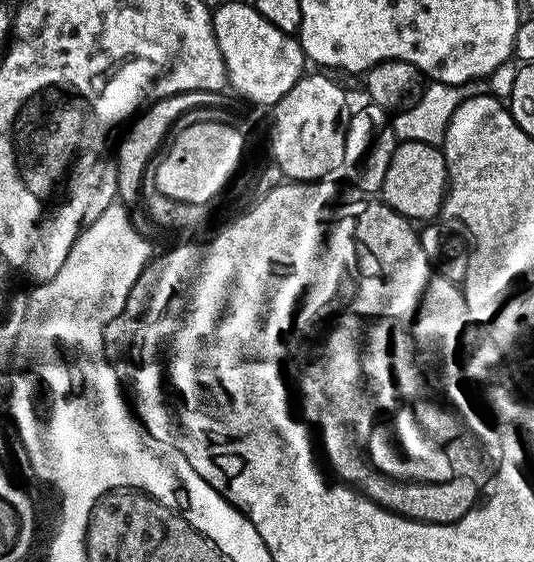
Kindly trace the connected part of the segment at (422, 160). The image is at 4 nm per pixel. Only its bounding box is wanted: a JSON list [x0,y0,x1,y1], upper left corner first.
[381,141,448,222]

